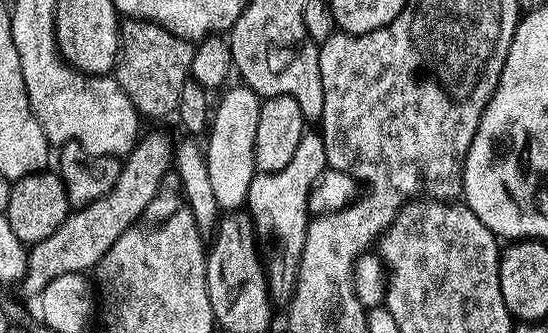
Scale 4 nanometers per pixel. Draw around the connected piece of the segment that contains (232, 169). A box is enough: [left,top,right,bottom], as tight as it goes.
[206,83,262,211]

